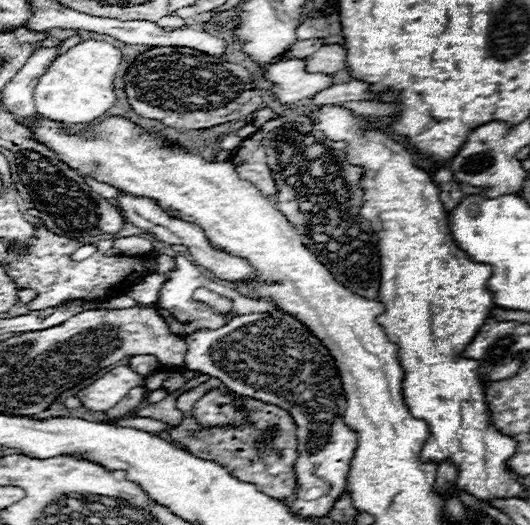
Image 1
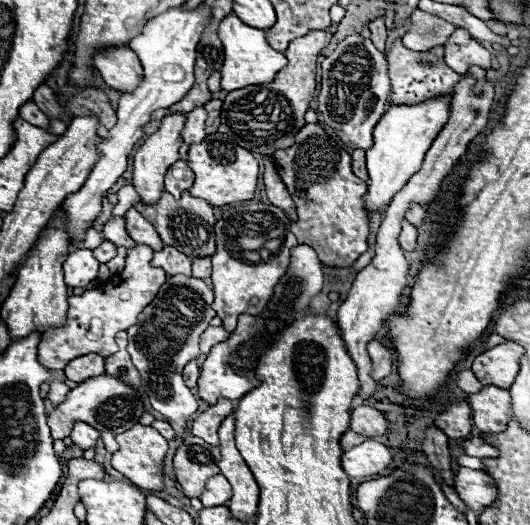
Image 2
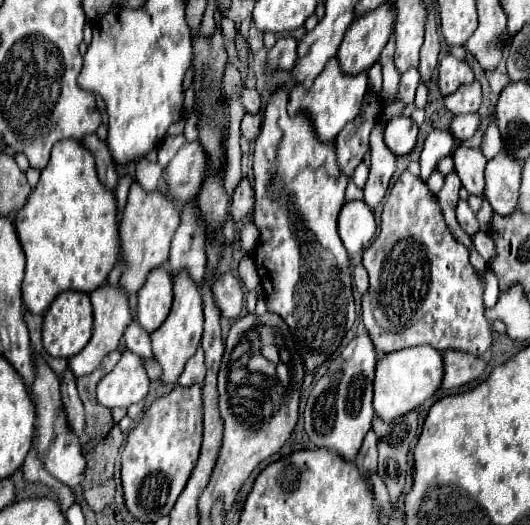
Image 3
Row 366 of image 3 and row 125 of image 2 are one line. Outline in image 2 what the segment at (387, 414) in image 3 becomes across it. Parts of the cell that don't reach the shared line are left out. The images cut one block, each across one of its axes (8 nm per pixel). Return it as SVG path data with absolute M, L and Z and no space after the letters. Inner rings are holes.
M440 96L440 100L424 100L424 104L396 104L390 106L380 122L374 126L374 146L366 150L368 164L368 194L366 210L380 210L390 204L394 194L408 182L408 178L420 170L424 154L432 146L432 140L438 136L440 128L448 122L448 104L452 96Z

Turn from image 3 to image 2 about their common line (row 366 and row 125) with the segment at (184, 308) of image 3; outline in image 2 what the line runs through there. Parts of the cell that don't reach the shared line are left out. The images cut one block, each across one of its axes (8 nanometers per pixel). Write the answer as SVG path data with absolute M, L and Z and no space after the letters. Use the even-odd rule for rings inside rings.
M168 114L162 120L162 126L148 136L148 140L138 148L138 152L134 154L134 172L132 172L132 186L136 188L136 192L140 194L140 202L144 204L152 204L156 200L160 200L162 192L164 192L164 174L166 170L178 160L178 148L182 144L182 128L184 128L184 114Z

